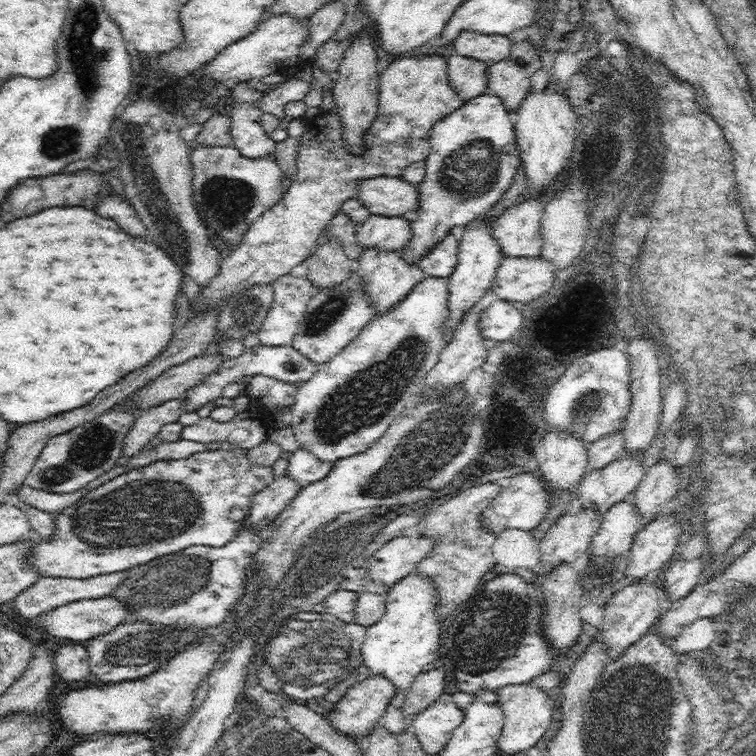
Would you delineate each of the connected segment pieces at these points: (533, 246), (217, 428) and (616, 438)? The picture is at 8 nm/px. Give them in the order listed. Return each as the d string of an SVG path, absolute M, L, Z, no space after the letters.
M530 198L507 208L492 223L492 236L504 257L541 256L543 212L542 201Z
M248 410L237 413L228 422L218 422L210 417L201 418L197 424L183 427L181 438L192 442L230 442L248 449L268 437L269 429Z
M623 431L600 436L590 442L588 448L589 469L600 470L614 460L626 456Z

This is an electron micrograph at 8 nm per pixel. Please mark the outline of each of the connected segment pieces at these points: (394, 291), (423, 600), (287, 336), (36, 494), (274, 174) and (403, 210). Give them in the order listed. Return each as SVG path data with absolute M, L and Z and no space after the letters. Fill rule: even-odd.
M365 248L359 258L356 275L364 281L365 295L368 302L374 304L376 314L384 313L394 305L402 302L410 293L410 290L424 280L425 272L418 264L410 264L403 257L402 250L392 250L392 252L379 252L377 248Z
M416 572L400 578L386 596L386 608L379 622L367 628L365 640L361 646L361 657L363 664L371 670L373 674L381 674L388 680L395 684L396 694L390 701L383 719L385 728L389 730L392 735L399 735L400 732L407 730L404 725L404 718L406 717L403 711L403 704L408 689L412 686L414 679L420 672L427 670L437 660L436 652L440 646L440 628L442 618L438 615L437 596L434 585L427 576L422 576Z
M290 273L282 275L271 286L274 289L274 300L264 324L257 332L259 344L290 345L316 289L308 279L300 279Z
M100 475L88 484L86 487L70 494L54 494L39 489L22 485L17 490L17 495L21 499L21 504L30 504L38 510L56 516L64 511L68 506L74 504L83 498L88 492L95 490L106 482L107 475Z
M193 142L190 147L192 148L192 200L194 208L198 210L206 226L213 230L212 232L215 232L218 237L223 238L227 244L235 248L242 242L242 238L244 238L246 230L250 228L250 224L273 203L282 198L282 169L278 166L274 154L270 154L266 158L261 156L260 158L246 158L234 146L208 147L196 145L196 142Z
M377 176L357 182L357 199L371 214L401 216L408 220L415 217L419 205L417 185L401 177Z

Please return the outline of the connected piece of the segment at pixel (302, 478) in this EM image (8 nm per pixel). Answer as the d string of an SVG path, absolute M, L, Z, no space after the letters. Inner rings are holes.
M298 448L288 459L286 474L304 488L326 478L332 466L333 463L322 462L309 450Z

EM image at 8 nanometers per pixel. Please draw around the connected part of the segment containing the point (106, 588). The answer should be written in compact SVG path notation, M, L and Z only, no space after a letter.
M122 570L112 574L100 574L90 578L52 578L50 576L39 576L36 582L18 593L14 599L14 608L22 618L33 620L41 616L42 613L49 613L50 610L68 604L69 602L79 601L85 598L102 598L110 595L111 592L126 578L127 570Z

